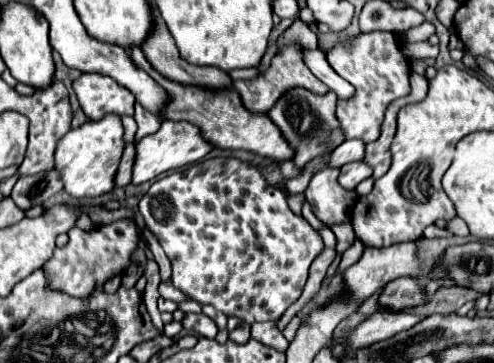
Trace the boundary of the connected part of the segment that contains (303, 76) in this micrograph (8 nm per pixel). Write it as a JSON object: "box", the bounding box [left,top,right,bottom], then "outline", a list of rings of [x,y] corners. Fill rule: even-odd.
{"box":[233,44,329,114],"outline":[[[287,44],[281,48],[281,52],[277,52],[271,60],[271,66],[265,74],[259,74],[251,80],[237,80],[233,82],[233,88],[239,92],[241,96],[241,102],[245,104],[245,108],[249,108],[249,112],[255,112],[255,114],[269,114],[269,110],[273,108],[273,102],[283,96],[283,92],[287,92],[289,88],[305,88],[309,92],[317,92],[317,94],[325,94],[329,92],[329,88],[317,80],[311,70],[305,66],[303,62],[303,48],[299,44]]]}

